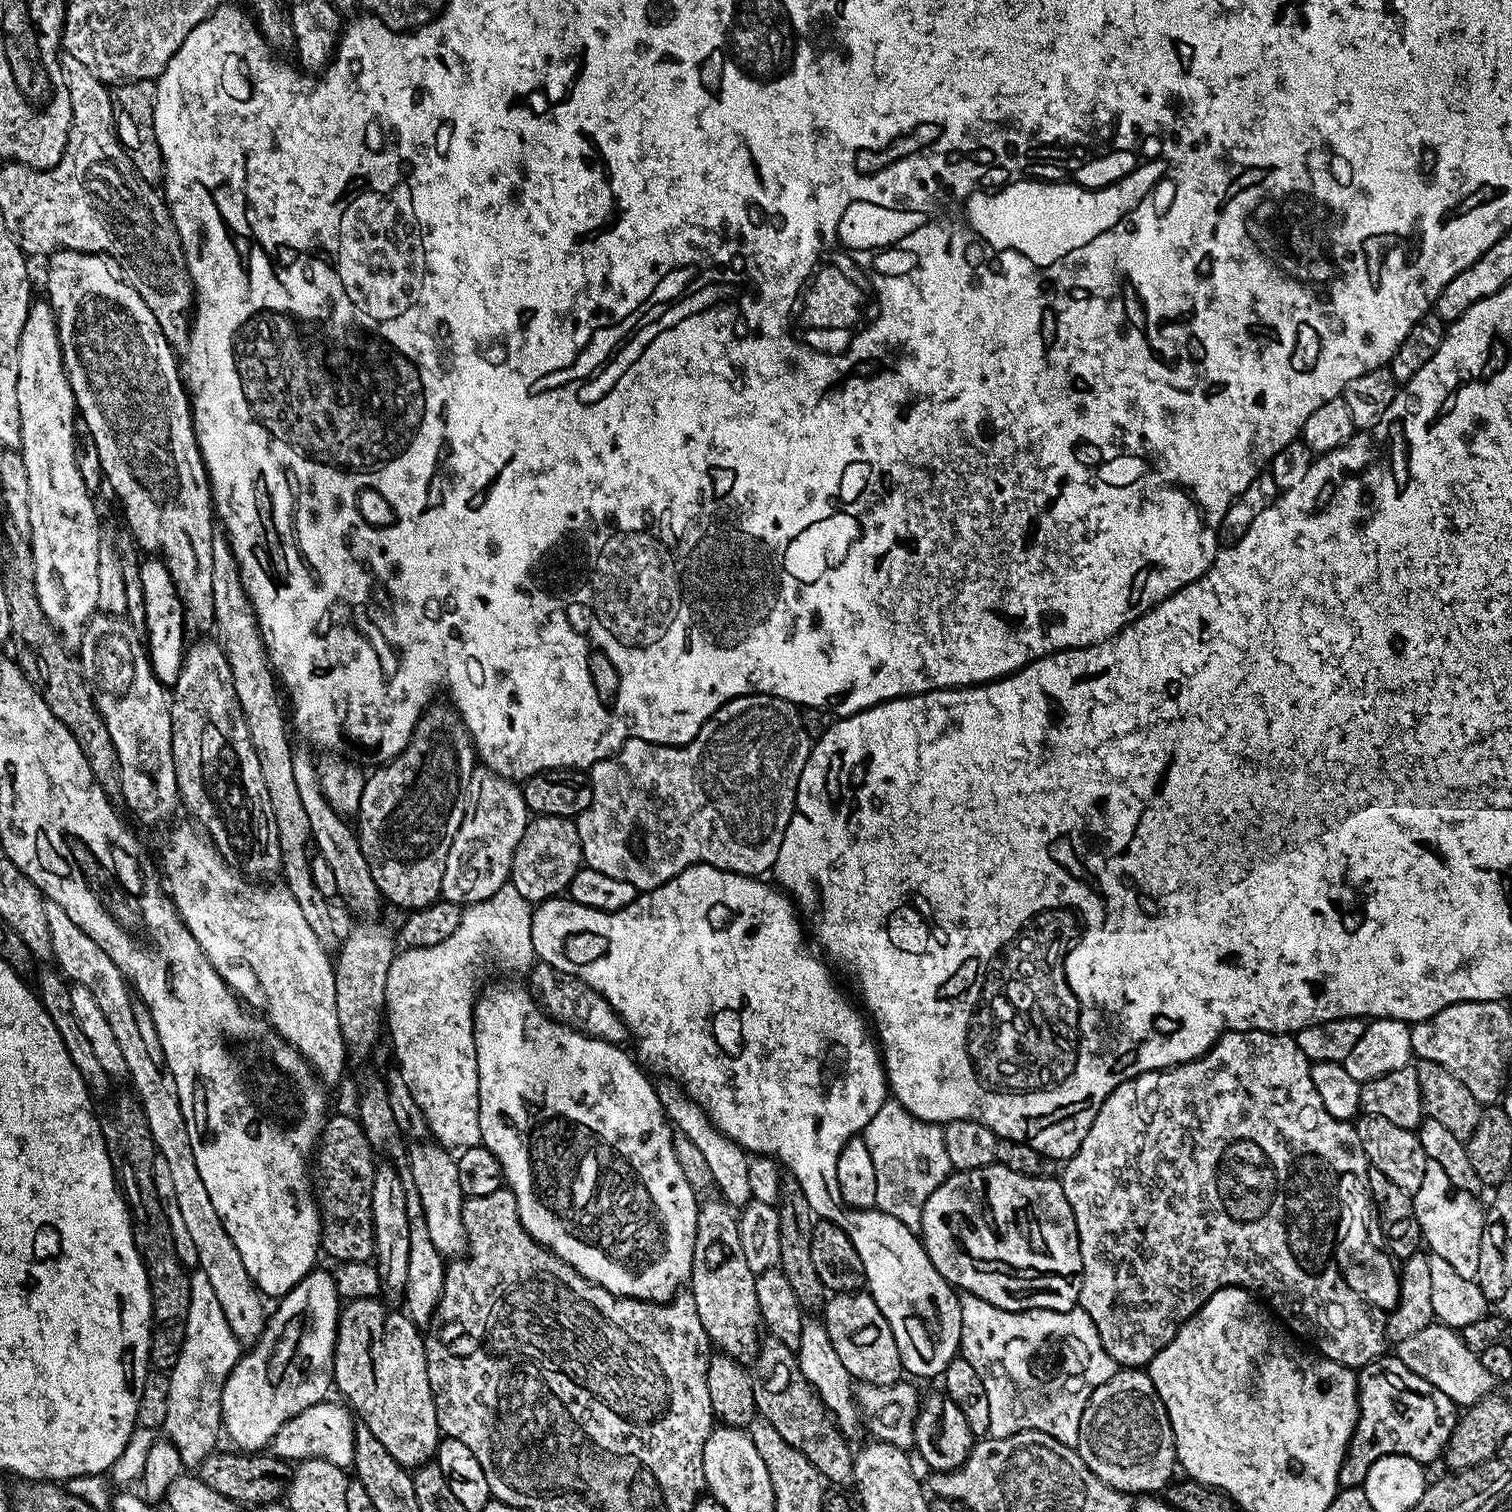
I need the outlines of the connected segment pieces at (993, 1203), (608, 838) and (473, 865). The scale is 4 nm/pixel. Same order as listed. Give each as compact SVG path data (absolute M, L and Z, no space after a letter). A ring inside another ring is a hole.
M998 1163L987 1164L978 1170L953 1171L942 1182L942 1186L938 1186L938 1190L934 1190L934 1194L930 1194L930 1198L926 1198L924 1209L920 1215L918 1235L926 1250L926 1254L930 1258L930 1262L934 1266L934 1270L938 1270L938 1274L942 1274L945 1282L951 1284L953 1288L961 1293L969 1292L974 1294L1002 1310L1029 1312L1037 1308L1038 1310L1069 1312L1070 1309L1077 1307L1080 1303L1080 1287L1082 1286L1082 1276L1080 1275L1082 1254L1080 1253L1078 1226L1074 1222L1074 1210L1070 1210L1070 1202L1064 1193L1063 1183L1059 1179L1052 1179L1043 1176L1014 1174L1014 1170L1006 1170L1006 1166Z
M735 696L700 727L689 744L651 744L645 740L629 738L617 752L598 761L590 769L592 801L581 816L575 817L576 829L580 831L584 845L583 863L587 867L602 870L602 874L610 874L610 878L630 882L636 887L637 893L654 890L682 870L696 864L709 864L724 872L737 872L740 876L753 878L764 874L760 872L767 868L768 871L775 869L786 826L792 811L796 809L798 778L802 770L809 767L808 760L814 743L813 737L808 737L808 732L800 721L800 712L797 705L777 696ZM640 792L650 794L648 804L644 802L640 806ZM622 808L634 810L634 825L626 824L626 818L610 822L612 826L604 826L598 820L614 818L616 810ZM634 826L640 830L640 844L644 847L644 853L641 851L630 860L633 849L628 845L628 835L633 834Z
M483 774L466 788L466 807L462 826L454 834L440 894L451 904L467 906L490 898L512 875L512 859L522 834L528 829L530 813L519 783L495 774Z

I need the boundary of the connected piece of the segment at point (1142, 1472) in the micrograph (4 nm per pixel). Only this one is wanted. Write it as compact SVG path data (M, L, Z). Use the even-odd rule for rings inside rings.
M1121 1367L1088 1399L1078 1430L1076 1452L1106 1486L1125 1494L1156 1494L1167 1489L1176 1458L1170 1418L1147 1371Z

